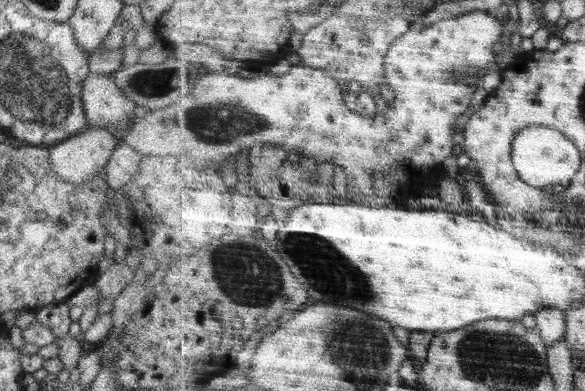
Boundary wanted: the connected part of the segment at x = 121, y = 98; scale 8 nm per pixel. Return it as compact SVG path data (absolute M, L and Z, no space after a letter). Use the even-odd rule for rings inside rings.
M92 72L83 83L81 100L90 127L115 130L121 120L131 123L137 109L113 78Z

